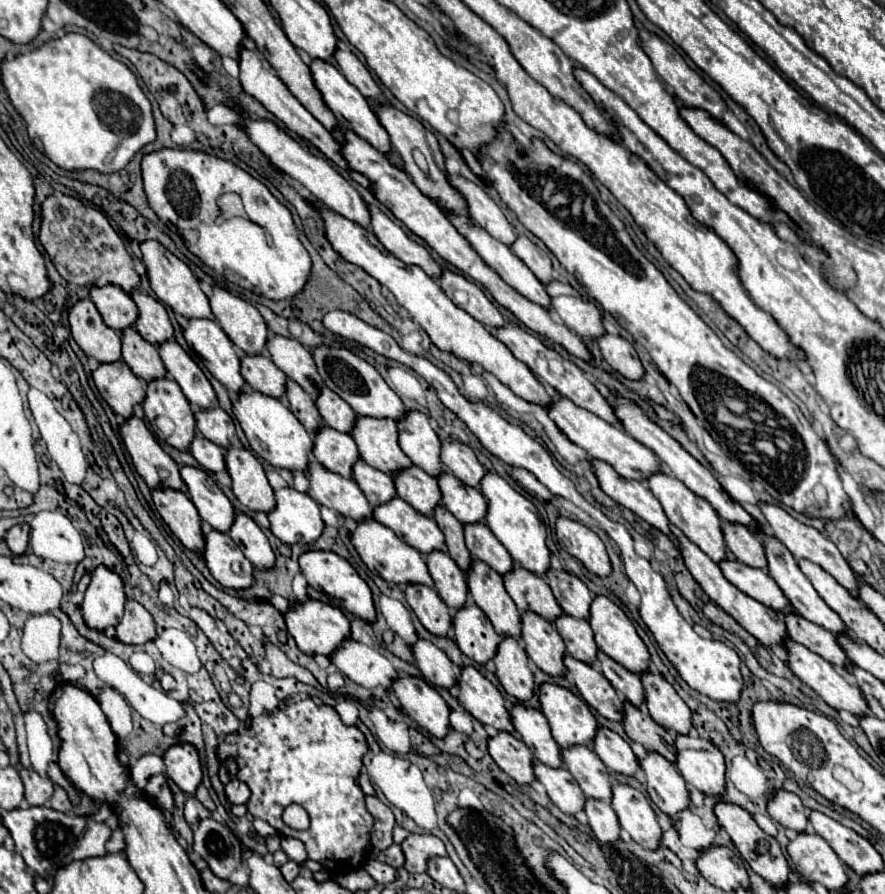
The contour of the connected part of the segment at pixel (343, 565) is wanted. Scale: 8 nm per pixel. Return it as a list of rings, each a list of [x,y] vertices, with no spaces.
[[[306,551],[300,555],[300,571],[302,575],[306,577],[308,585],[312,587],[320,587],[322,591],[326,591],[330,597],[336,597],[340,599],[342,603],[346,603],[344,607],[358,615],[360,619],[372,623],[376,619],[376,609],[374,609],[374,603],[372,603],[372,593],[370,593],[370,587],[366,585],[366,581],[356,573],[356,569],[346,561],[342,559],[340,555],[336,555],[334,551]]]

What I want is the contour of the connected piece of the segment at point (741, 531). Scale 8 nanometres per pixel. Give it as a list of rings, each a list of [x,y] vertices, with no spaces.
[[[722,521],[722,527],[726,547],[734,557],[738,557],[738,561],[756,569],[766,569],[766,553],[762,553],[762,541],[758,541],[758,537],[750,533],[750,529],[728,521]]]

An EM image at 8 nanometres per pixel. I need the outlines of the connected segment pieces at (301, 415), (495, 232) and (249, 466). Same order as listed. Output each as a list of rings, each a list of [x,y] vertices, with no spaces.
[[[288,379],[286,383],[286,401],[290,405],[290,411],[296,415],[296,419],[304,425],[308,433],[314,433],[320,427],[320,413],[316,409],[314,397],[308,395],[296,381]]]
[[[450,175],[450,183],[466,197],[470,217],[478,225],[482,225],[482,229],[486,229],[494,239],[498,239],[510,247],[514,243],[516,231],[510,225],[510,221],[504,217],[500,207],[490,199],[490,195],[482,187],[466,181],[460,175]]]
[[[230,447],[224,453],[226,471],[232,477],[232,491],[250,511],[268,513],[274,507],[274,493],[260,461],[244,447]]]

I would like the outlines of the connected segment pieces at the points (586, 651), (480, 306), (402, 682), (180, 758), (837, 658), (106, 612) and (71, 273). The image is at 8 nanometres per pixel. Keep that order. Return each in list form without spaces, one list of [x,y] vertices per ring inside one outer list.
[[[562,613],[562,617],[558,617],[558,621],[554,621],[554,625],[566,645],[566,651],[572,657],[576,657],[578,661],[584,661],[584,663],[590,663],[596,657],[598,647],[594,645],[594,633],[586,619],[576,619],[576,617]]]
[[[444,271],[442,279],[440,279],[440,287],[456,307],[464,309],[476,321],[486,325],[492,333],[496,333],[496,329],[500,329],[504,325],[504,317],[500,315],[500,311],[488,301],[488,297],[482,293],[482,289],[476,287],[476,283],[472,283],[464,275]]]
[[[402,675],[392,681],[392,691],[398,697],[402,711],[408,713],[420,727],[434,737],[444,737],[450,729],[448,705],[442,695],[422,677]]]
[[[174,745],[164,753],[166,775],[184,791],[196,793],[196,787],[202,781],[202,767],[200,757],[194,745]]]
[[[792,613],[784,615],[784,621],[788,627],[788,635],[794,641],[798,641],[800,645],[806,645],[812,653],[818,653],[828,663],[832,663],[840,669],[854,667],[850,657],[846,657],[846,653],[842,653],[842,649],[838,649],[838,641],[834,641],[834,633],[826,631],[820,625],[810,623],[808,619],[804,619],[800,615],[792,615]]]
[[[98,565],[92,571],[92,581],[84,593],[82,615],[88,627],[104,631],[110,625],[116,625],[124,613],[126,595],[124,585],[118,573],[106,565]]]
[[[50,195],[42,203],[42,223],[40,223],[40,243],[48,251],[58,273],[74,285],[118,285],[126,293],[138,289],[140,277],[134,269],[132,257],[124,249],[122,239],[112,229],[102,211],[88,207],[72,195]]]

